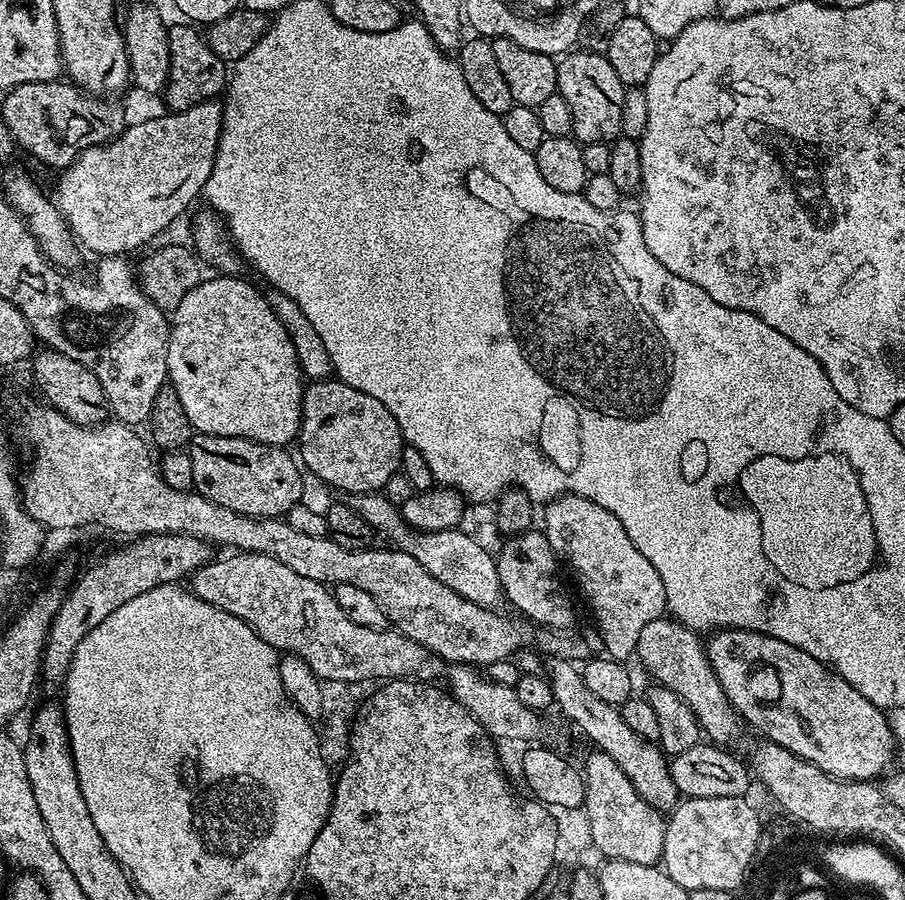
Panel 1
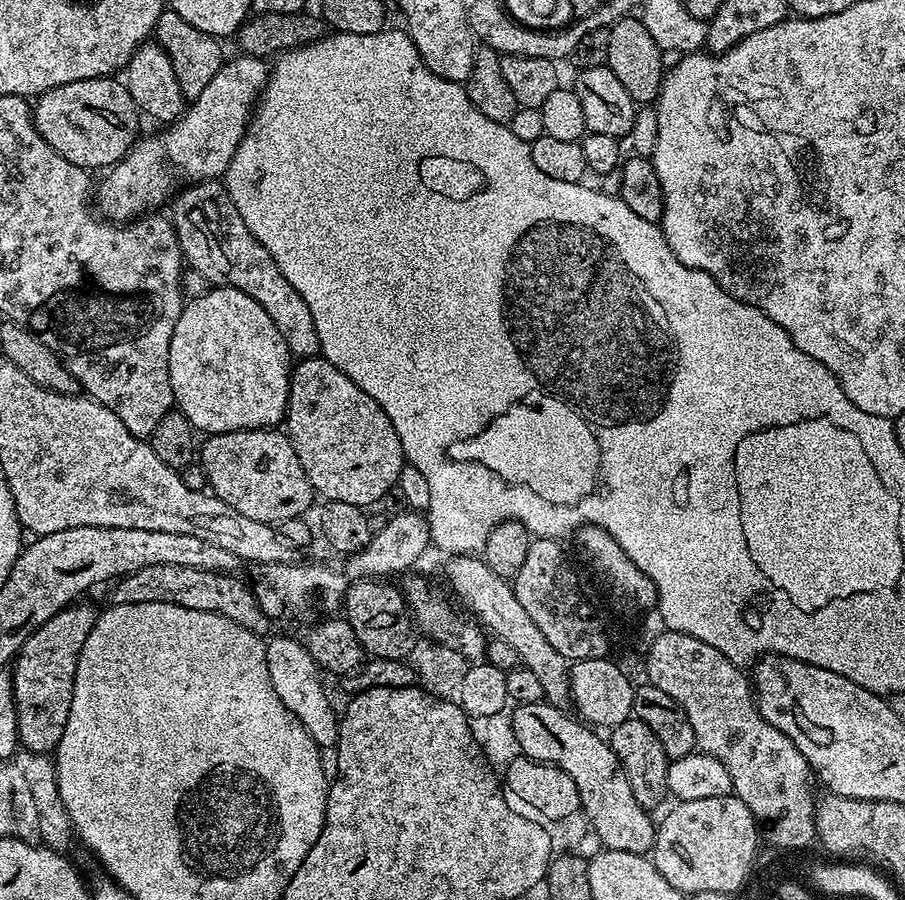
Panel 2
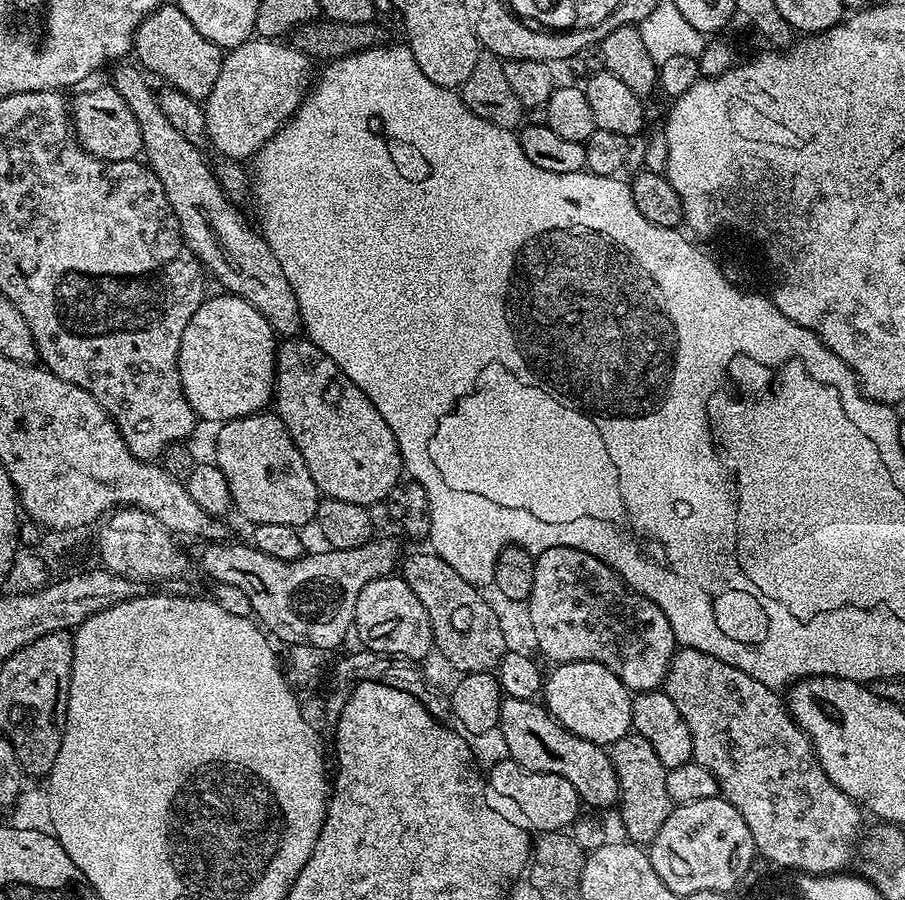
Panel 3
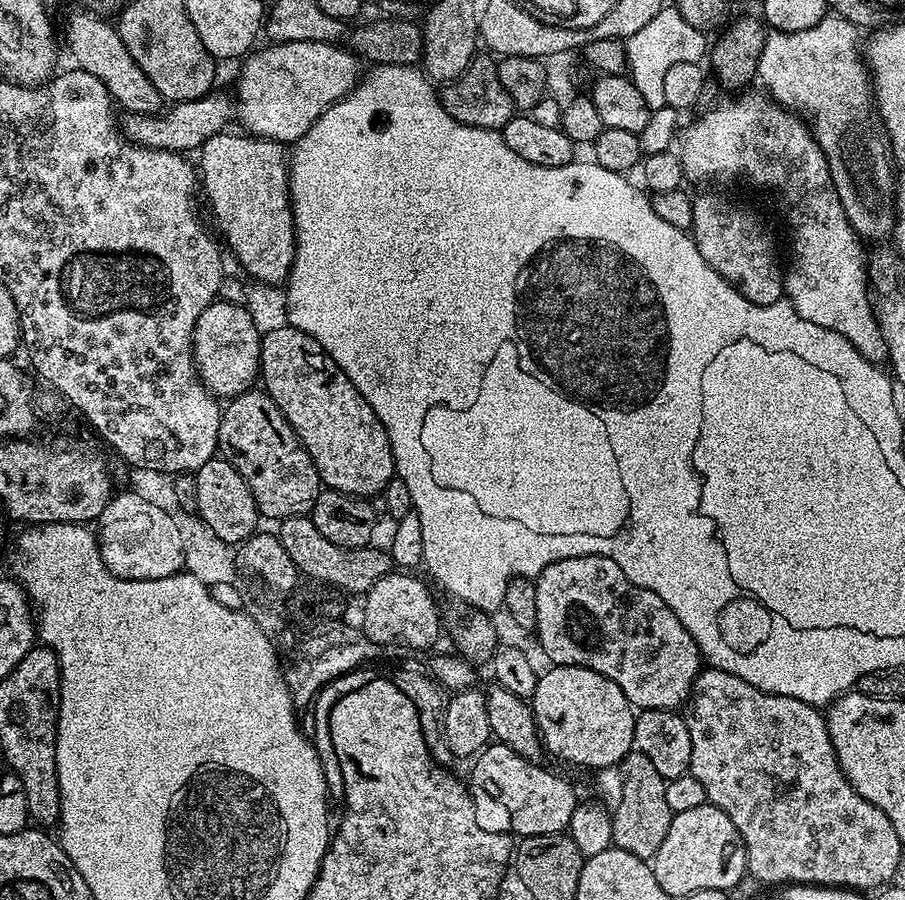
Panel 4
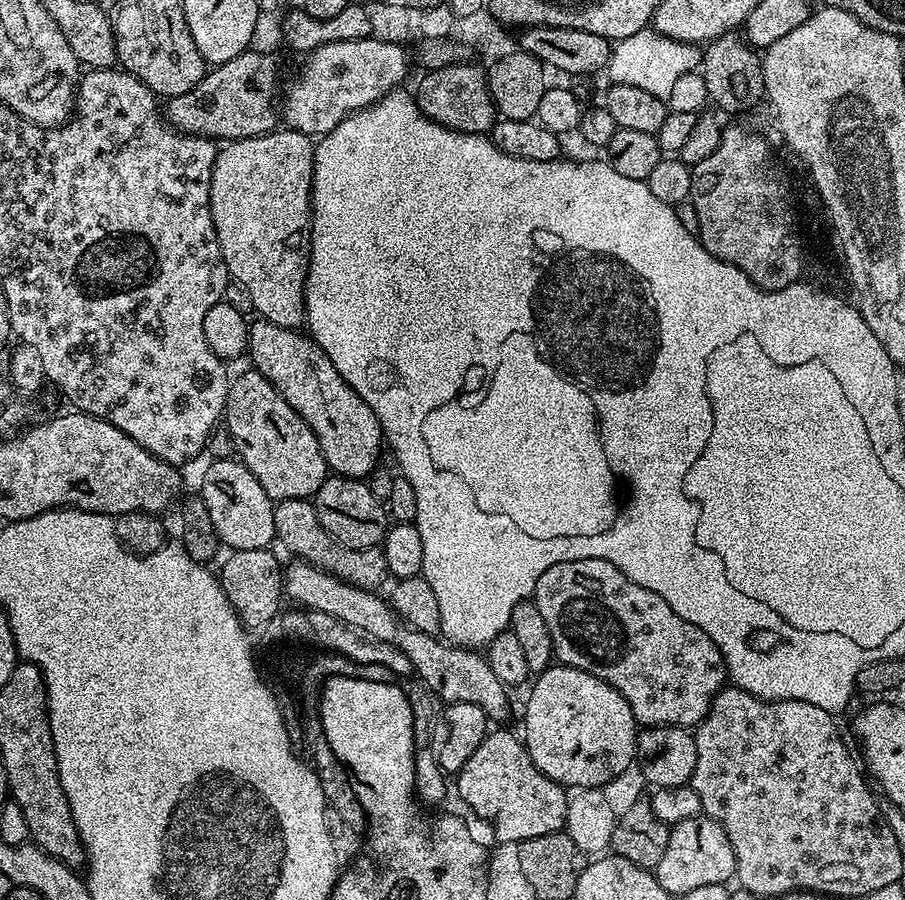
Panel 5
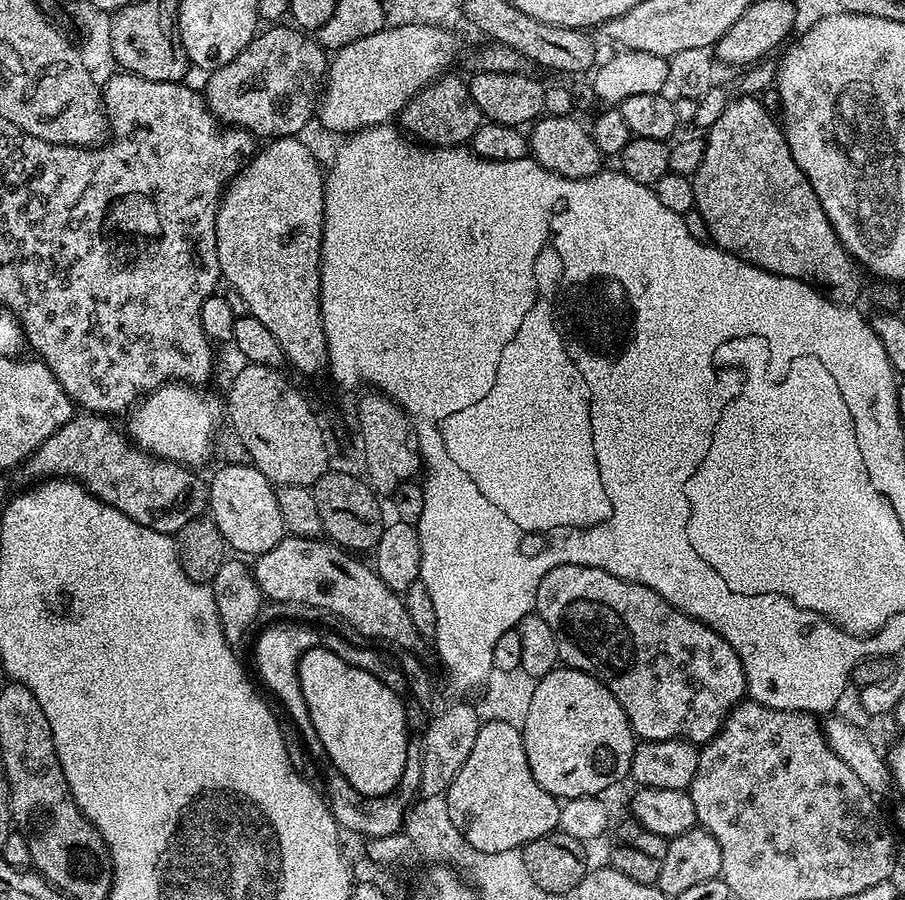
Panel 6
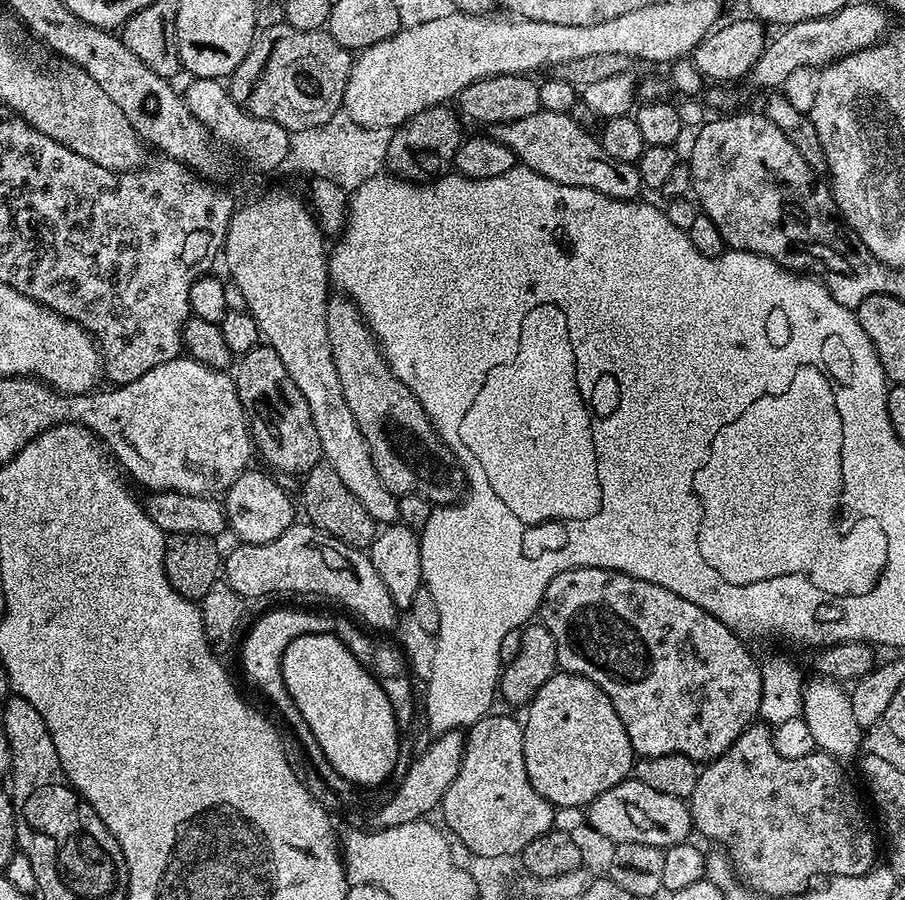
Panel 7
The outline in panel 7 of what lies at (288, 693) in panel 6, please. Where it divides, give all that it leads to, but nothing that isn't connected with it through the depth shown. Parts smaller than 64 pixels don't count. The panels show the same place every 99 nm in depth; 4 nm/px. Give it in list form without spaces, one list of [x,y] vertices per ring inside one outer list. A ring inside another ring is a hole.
[[[276,606],[271,611],[251,621],[248,637],[239,645],[240,660],[244,663],[244,672],[264,691],[264,696],[280,711],[280,716],[296,731],[295,739],[299,745],[308,752],[309,762],[314,765],[324,763],[324,755],[318,746],[318,742],[314,738],[314,734],[306,726],[306,718],[302,718],[302,714],[298,714],[298,706],[294,706],[294,698],[288,696],[286,690],[286,682],[282,678],[282,654],[286,654],[286,646],[290,646],[290,642],[294,642],[294,638],[302,638],[306,626],[308,626],[308,618],[306,614],[309,609],[307,607]]]

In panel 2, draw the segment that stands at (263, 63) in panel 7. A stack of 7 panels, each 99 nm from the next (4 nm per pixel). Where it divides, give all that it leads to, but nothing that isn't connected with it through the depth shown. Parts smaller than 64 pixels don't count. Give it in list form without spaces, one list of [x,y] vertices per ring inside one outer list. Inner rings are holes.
[[[112,76],[86,78],[78,82],[66,82],[62,86],[54,86],[35,97],[32,104],[32,120],[36,124],[38,134],[46,138],[48,145],[62,158],[66,158],[66,162],[89,170],[111,169],[112,165],[127,156],[128,151],[138,139],[136,131],[140,128],[139,119],[141,120],[141,117],[138,115],[134,98],[130,98],[130,94],[121,81],[119,84]]]

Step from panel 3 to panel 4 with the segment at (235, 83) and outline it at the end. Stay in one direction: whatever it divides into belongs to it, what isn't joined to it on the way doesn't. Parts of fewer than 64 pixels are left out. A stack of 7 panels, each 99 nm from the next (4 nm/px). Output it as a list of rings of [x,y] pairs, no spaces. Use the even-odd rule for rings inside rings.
[[[327,40],[269,43],[261,52],[256,50],[243,57],[234,91],[234,116],[244,127],[241,129],[285,146],[300,140],[325,110],[356,87],[362,75],[356,53],[340,46]]]

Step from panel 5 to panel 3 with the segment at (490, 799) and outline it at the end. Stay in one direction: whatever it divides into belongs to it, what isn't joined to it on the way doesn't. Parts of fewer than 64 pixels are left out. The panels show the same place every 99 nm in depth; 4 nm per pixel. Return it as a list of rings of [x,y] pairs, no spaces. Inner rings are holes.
[[[507,758],[490,769],[486,780],[493,793],[496,791],[498,795],[505,796],[510,803],[516,804],[517,810],[525,816],[523,819],[527,827],[537,833],[563,832],[581,815],[582,801],[576,793],[576,788],[570,782],[566,782],[566,778],[553,772],[531,772],[518,766],[518,762]]]

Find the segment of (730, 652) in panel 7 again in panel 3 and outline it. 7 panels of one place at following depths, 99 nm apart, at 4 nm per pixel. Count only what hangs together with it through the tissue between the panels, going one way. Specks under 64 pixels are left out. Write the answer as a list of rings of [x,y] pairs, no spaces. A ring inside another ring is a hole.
[[[554,546],[539,553],[535,561],[534,586],[526,605],[531,625],[534,626],[539,655],[541,653],[556,664],[579,660],[607,664],[608,669],[633,693],[657,691],[663,685],[660,683],[668,680],[668,669],[672,667],[678,652],[676,635],[674,630],[670,630],[670,622],[666,622],[666,614],[662,614],[650,598],[628,587],[604,560],[577,548]]]

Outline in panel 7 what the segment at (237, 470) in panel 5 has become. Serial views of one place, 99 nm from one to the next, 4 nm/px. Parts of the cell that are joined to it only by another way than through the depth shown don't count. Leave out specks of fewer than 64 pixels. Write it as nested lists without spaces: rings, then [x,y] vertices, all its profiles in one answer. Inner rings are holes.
[[[255,470],[243,472],[222,496],[227,527],[230,532],[232,528],[237,541],[245,544],[274,542],[274,538],[285,532],[298,516],[297,505],[296,508],[292,505],[293,497],[290,493],[279,485],[275,475],[264,472],[255,472]]]

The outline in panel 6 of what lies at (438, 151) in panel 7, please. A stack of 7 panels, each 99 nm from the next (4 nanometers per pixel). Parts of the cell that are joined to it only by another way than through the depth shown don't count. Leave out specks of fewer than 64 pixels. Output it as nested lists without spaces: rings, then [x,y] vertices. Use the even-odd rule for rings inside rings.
[[[445,74],[440,79],[428,84],[410,102],[406,102],[400,111],[398,124],[405,133],[417,132],[419,143],[438,148],[455,148],[471,141],[475,132],[480,129],[482,117],[474,98],[470,98],[467,83],[453,74]]]

